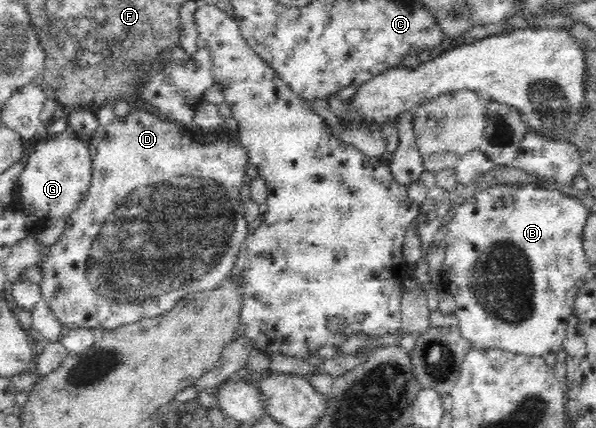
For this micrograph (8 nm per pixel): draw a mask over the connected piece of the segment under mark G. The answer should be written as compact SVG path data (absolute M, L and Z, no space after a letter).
M66 129L62 133L57 133L52 137L44 138L42 142L35 145L29 156L29 165L21 170L21 177L17 182L21 194L21 207L28 207L36 213L39 221L50 217L66 217L71 211L75 211L80 199L83 199L85 191L89 189L92 179L92 155L89 143L85 139L79 138L79 134L71 129Z

